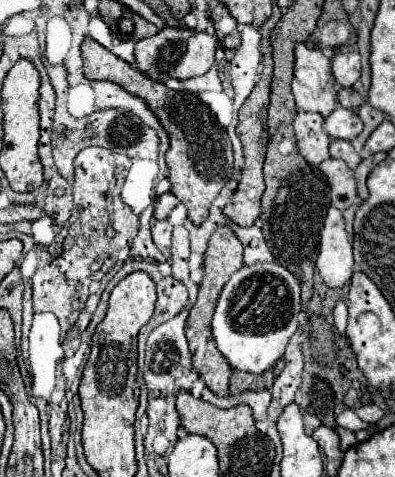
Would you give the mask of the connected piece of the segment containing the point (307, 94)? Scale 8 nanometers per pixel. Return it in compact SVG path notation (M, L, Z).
M304 42L296 44L292 94L296 108L302 112L320 112L328 116L336 108L336 90L330 70L330 60L320 52L308 48Z

